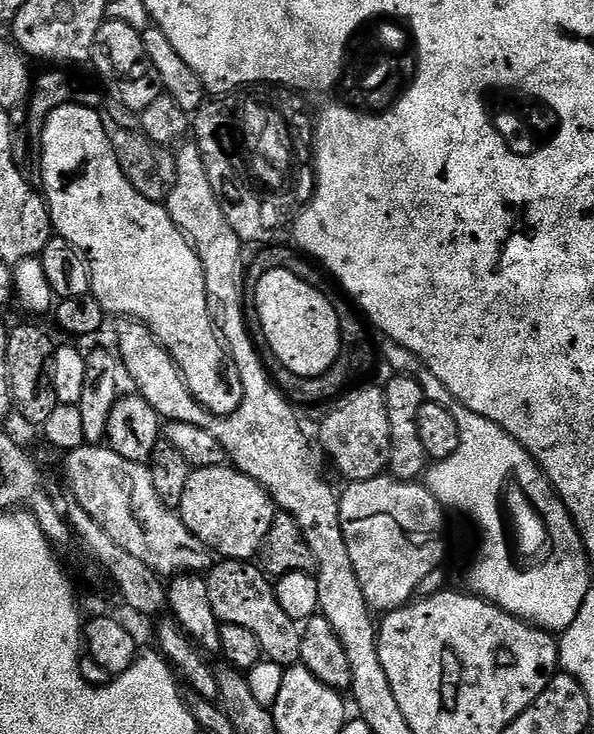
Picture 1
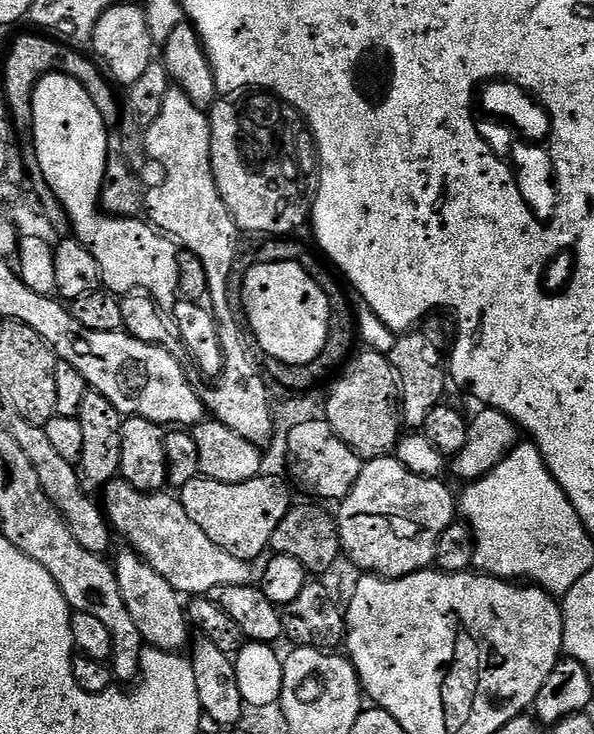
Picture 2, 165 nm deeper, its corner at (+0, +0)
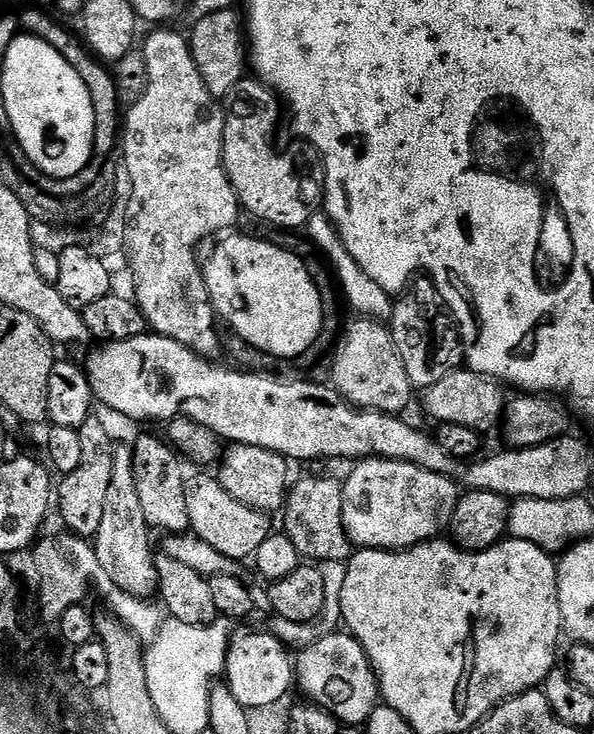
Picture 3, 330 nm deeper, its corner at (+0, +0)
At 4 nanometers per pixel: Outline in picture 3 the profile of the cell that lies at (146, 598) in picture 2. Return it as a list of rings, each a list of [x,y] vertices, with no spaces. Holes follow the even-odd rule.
[[[115,449],[114,470],[110,476],[110,491],[106,494],[106,506],[102,506],[102,526],[94,538],[98,562],[116,587],[131,596],[152,598],[158,592],[156,556],[152,552],[152,536],[146,514],[142,514],[142,501],[138,498],[138,482],[134,480],[132,449]]]

